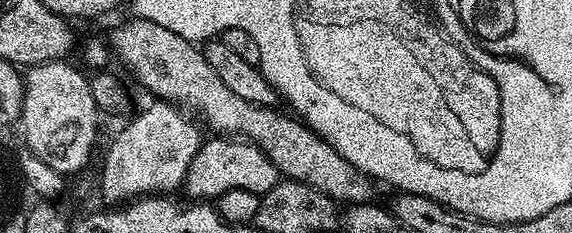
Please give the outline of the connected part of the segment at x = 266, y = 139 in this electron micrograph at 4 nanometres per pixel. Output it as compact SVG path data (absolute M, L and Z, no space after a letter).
M131 16L128 22L121 23L112 34L109 34L109 46L114 57L118 61L120 58L127 65L128 72L151 93L151 96L178 106L180 110L198 119L204 127L207 125L216 135L238 136L254 142L256 146L262 148L265 156L269 156L269 160L273 160L273 164L284 179L314 186L338 204L367 204L374 199L371 197L377 189L376 183L368 174L361 172L361 168L353 168L353 164L349 164L349 160L345 160L345 156L341 156L337 148L325 144L325 140L318 138L311 127L298 117L290 113L282 114L279 108L254 106L249 104L249 100L241 100L241 96L236 96L217 76L217 72L213 72L209 60L205 60L202 49L196 43L177 36L177 32L169 32L169 28L161 28L161 24L153 24L153 20Z

